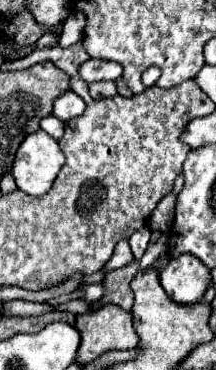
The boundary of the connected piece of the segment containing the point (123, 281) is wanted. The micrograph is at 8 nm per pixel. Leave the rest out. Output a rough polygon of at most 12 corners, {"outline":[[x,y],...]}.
{"outline":[[137,261],[109,271],[103,281],[105,293],[91,307],[107,303],[125,311],[133,307],[129,287],[137,271]]}

